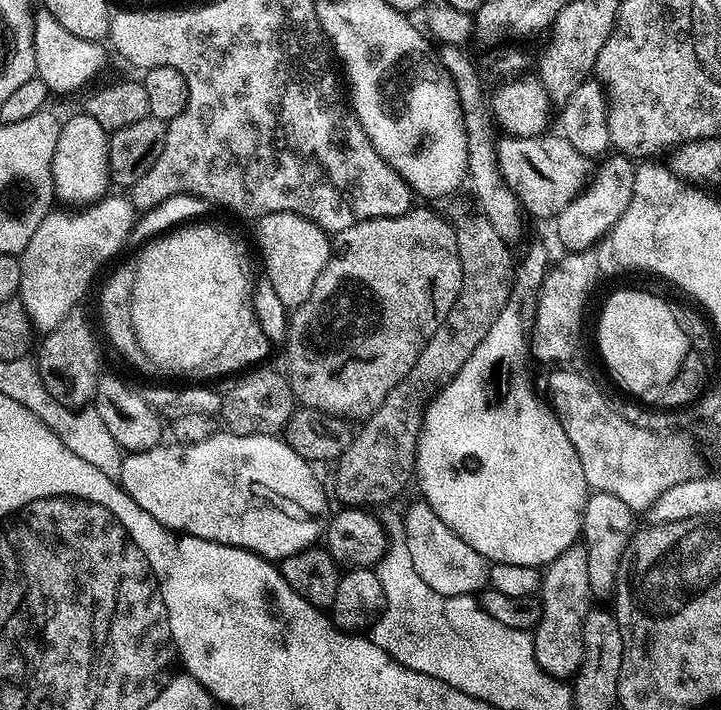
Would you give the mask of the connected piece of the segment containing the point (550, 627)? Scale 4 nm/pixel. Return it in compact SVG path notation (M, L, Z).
M583 543L571 544L566 551L558 554L558 558L546 565L542 572L538 595L544 609L532 636L534 658L541 671L555 680L564 682L576 676L580 670L580 663L584 661L582 629L586 614L593 603L591 600L594 599Z

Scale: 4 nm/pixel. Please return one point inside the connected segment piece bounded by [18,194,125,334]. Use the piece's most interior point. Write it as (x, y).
(57, 267)

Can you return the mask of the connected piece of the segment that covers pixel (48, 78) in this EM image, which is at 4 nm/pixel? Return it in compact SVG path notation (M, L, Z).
M43 6L32 13L34 20L34 58L36 59L36 75L46 82L49 93L74 92L83 84L88 84L104 68L103 43L94 40L74 38L70 30L64 29Z

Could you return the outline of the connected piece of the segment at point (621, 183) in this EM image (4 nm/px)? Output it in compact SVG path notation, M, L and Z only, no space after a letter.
M608 154L599 161L600 169L595 169L583 192L579 192L574 199L555 217L556 236L564 250L571 252L587 252L599 242L603 236L607 237L612 228L622 218L626 206L630 206L630 198L634 194L634 174L636 164L623 154Z

